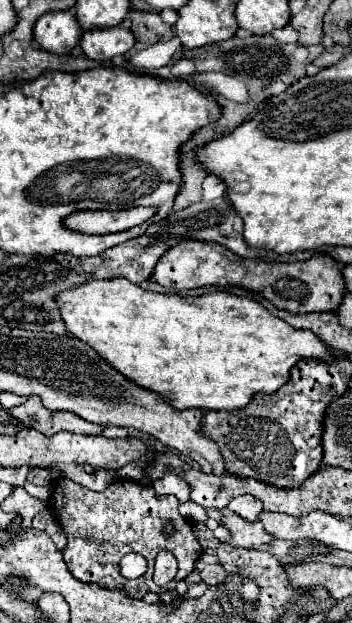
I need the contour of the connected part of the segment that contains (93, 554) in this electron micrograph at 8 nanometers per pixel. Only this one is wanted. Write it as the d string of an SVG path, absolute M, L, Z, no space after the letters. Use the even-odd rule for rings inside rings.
M62 478L54 484L48 500L48 508L54 512L56 522L62 526L68 540L62 554L72 576L102 588L122 590L130 598L142 598L146 592L166 592L168 586L158 586L152 580L154 558L160 550L170 550L178 560L178 574L170 588L184 580L202 556L202 546L194 536L192 522L180 516L178 506L180 502L176 496L158 496L152 486L138 484L134 480L116 480L104 492L92 492L68 478ZM166 520L174 520L176 532L172 538L162 536L162 524ZM128 552L136 552L148 560L146 574L136 580L128 580L120 574L120 558Z

